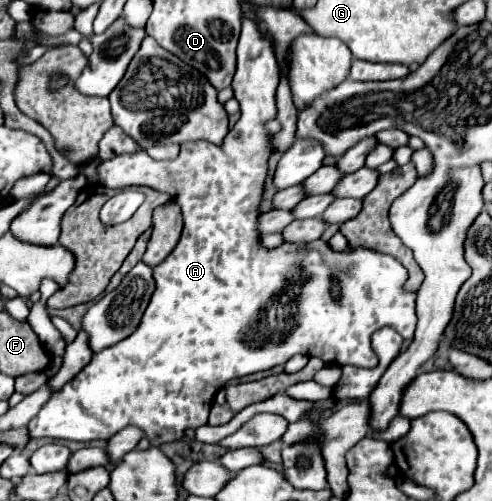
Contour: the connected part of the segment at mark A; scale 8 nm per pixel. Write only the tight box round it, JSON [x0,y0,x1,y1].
[27,18,417,446]

